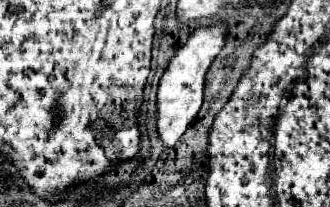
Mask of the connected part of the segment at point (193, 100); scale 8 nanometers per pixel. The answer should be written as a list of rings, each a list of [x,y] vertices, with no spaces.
[[[212,23],[210,27],[198,27],[184,45],[176,51],[170,65],[166,67],[160,85],[158,85],[158,99],[156,99],[156,129],[158,137],[164,143],[166,149],[174,147],[176,141],[184,135],[192,119],[198,115],[198,109],[202,105],[202,89],[204,89],[204,75],[214,61],[214,57],[220,53],[226,37],[226,27]]]

